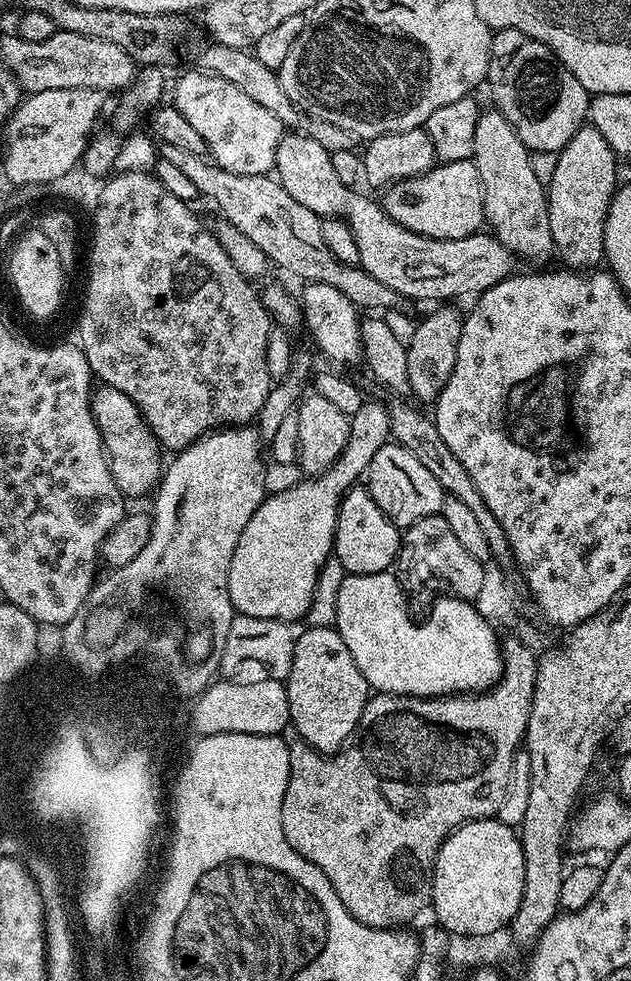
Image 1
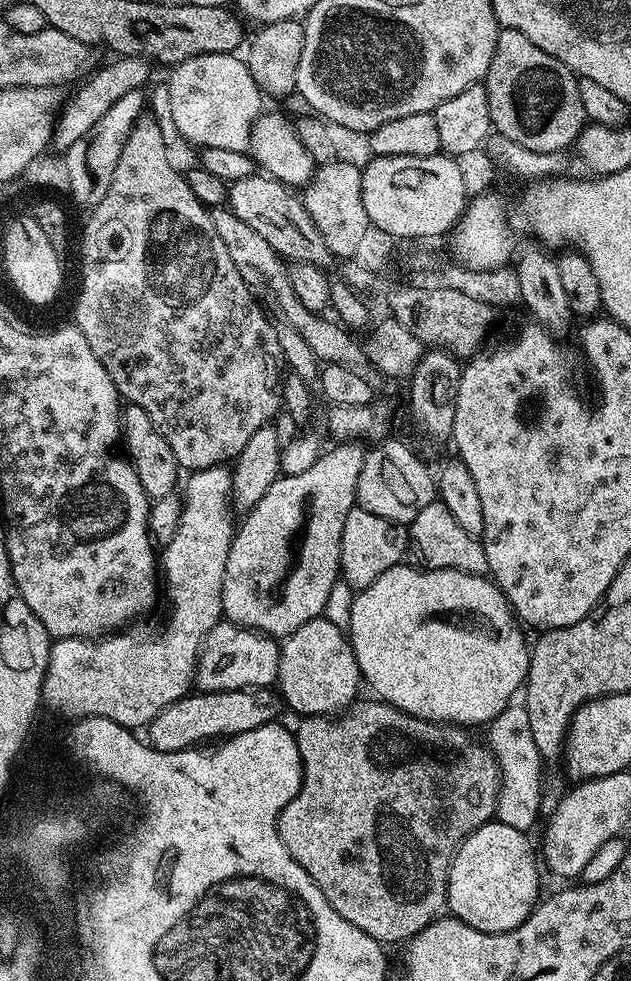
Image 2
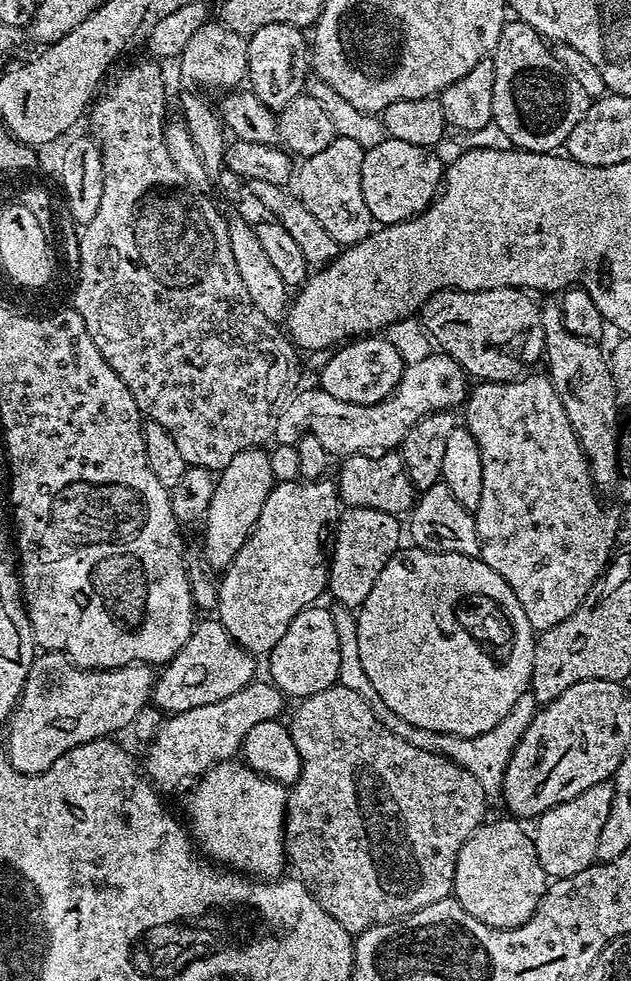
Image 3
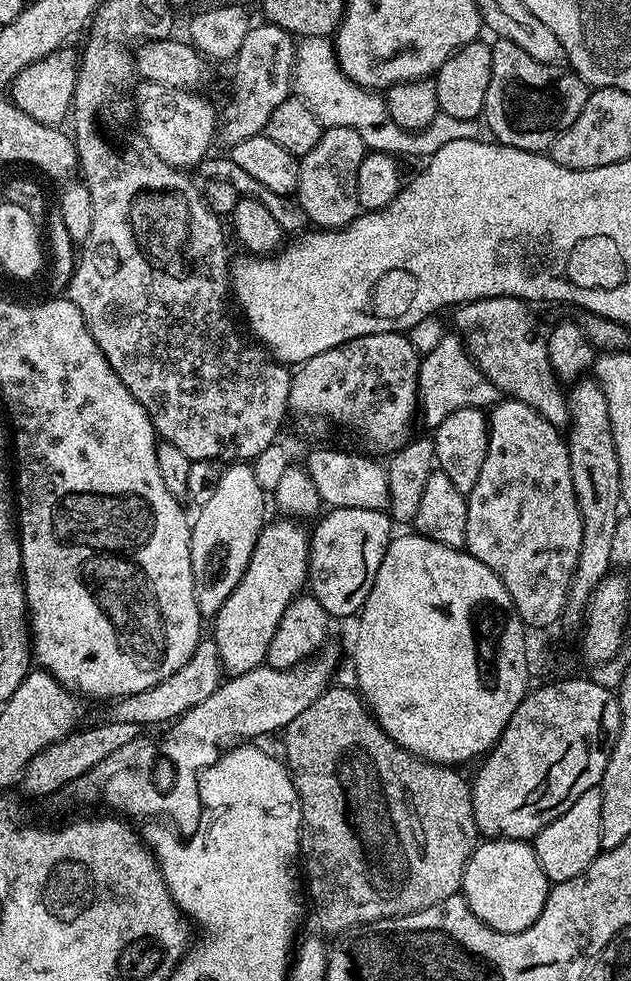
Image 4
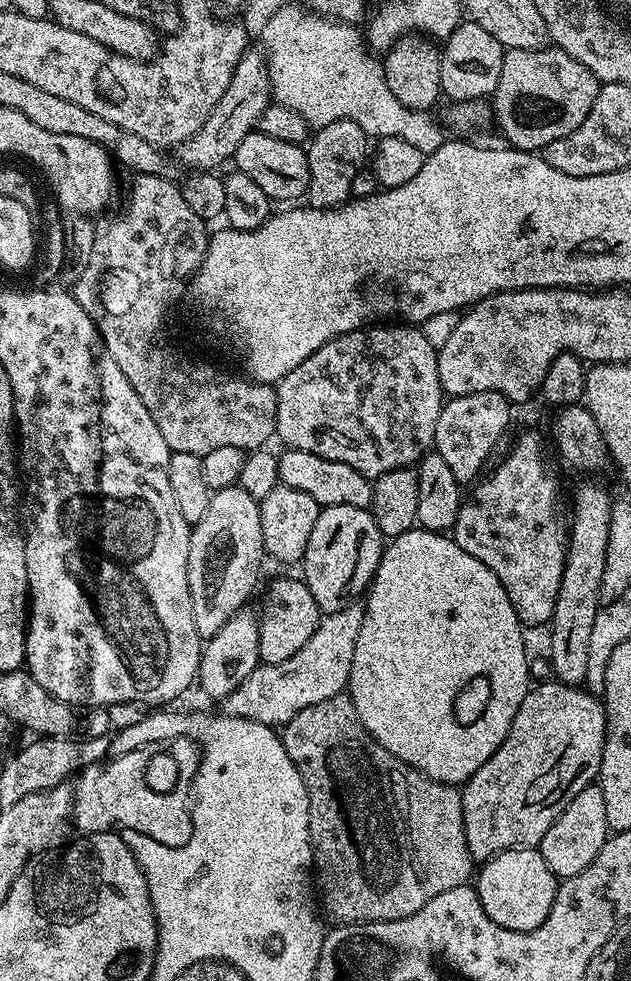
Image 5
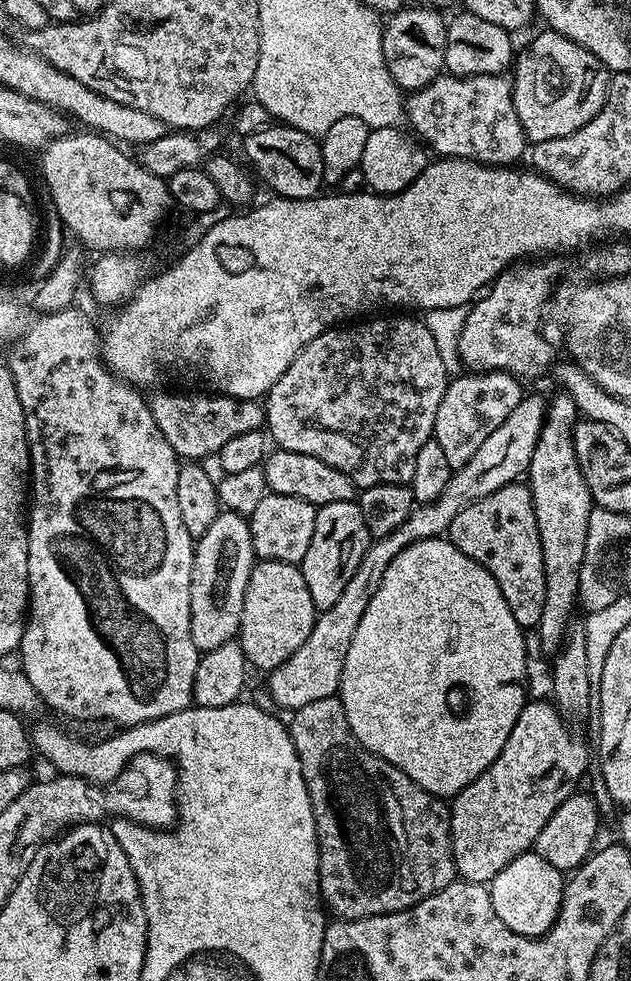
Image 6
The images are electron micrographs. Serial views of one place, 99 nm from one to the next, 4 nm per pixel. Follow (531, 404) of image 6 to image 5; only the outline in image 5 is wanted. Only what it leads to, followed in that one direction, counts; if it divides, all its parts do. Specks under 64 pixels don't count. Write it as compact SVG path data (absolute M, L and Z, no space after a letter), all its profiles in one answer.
M347 604L340 612L321 615L314 634L302 645L302 650L290 654L286 662L259 663L256 669L222 701L222 712L226 716L237 716L269 726L289 724L306 706L326 702L334 694L345 691L350 678L350 666L354 662L354 646L358 646L358 630L362 630L364 604Z

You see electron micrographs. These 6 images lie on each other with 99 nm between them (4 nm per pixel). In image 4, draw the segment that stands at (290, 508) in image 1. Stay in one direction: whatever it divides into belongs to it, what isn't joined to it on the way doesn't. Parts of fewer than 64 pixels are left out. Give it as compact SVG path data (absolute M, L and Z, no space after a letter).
M276 518L276 521L265 523L260 532L258 542L254 546L254 554L250 558L250 566L246 566L246 574L242 574L242 582L226 598L222 610L214 617L216 634L214 641L220 655L220 664L228 676L246 674L246 670L261 667L268 659L270 642L282 622L282 614L286 614L286 606L305 591L308 582L308 541L309 533L304 532L305 525L291 518Z

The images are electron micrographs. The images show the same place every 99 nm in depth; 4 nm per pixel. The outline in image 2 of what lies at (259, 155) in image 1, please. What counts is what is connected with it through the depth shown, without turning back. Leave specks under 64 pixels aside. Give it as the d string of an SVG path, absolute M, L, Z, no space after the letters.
M215 52L214 54L198 54L197 56L191 56L181 62L181 64L175 65L171 69L172 72L168 76L168 116L172 119L172 124L189 140L192 144L197 144L197 149L203 150L206 148L217 148L218 150L236 150L238 152L248 152L250 142L250 130L252 124L262 114L262 107L260 108L260 100L262 101L262 93L258 85L254 82L254 78L250 74L247 63L243 59L239 60L239 55L231 52Z

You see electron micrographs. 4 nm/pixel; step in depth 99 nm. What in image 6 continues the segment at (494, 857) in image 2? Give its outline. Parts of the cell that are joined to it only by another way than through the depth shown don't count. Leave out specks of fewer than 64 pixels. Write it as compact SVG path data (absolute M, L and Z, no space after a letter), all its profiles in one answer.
M534 850L523 852L506 870L502 870L488 884L488 893L494 902L494 914L523 936L542 937L554 926L560 917L562 894L566 883L565 873L559 872L546 858L542 858Z

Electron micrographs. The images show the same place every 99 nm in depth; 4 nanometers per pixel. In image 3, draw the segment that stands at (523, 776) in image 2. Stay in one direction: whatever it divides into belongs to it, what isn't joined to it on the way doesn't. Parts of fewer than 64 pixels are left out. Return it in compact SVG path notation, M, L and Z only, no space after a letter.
M526 691L521 697L510 706L509 713L503 718L502 722L498 722L493 730L488 730L485 734L473 737L459 737L456 735L444 735L438 731L423 730L421 727L410 726L405 719L400 718L382 700L376 700L376 704L372 704L372 700L367 700L368 706L379 723L386 730L393 734L394 737L402 738L404 741L410 741L415 749L426 750L427 753L436 754L438 757L444 757L448 761L454 762L456 765L465 769L467 773L474 776L474 780L478 782L479 788L483 790L483 794L487 799L496 799L503 791L505 768L509 764L513 750L516 749L517 742L522 734L525 733L526 727L533 720L533 716L538 710L536 699L532 692Z

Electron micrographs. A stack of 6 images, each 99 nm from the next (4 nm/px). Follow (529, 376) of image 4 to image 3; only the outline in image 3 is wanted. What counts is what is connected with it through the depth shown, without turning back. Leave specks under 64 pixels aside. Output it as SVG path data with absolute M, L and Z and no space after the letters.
M447 288L435 292L424 305L421 306L418 319L424 335L432 341L433 349L448 356L469 377L489 384L506 384L510 380L519 380L525 375L524 364L532 364L544 355L544 331L540 317L541 305L535 304L533 297L522 288L499 288L498 290L478 290L477 292L463 292Z

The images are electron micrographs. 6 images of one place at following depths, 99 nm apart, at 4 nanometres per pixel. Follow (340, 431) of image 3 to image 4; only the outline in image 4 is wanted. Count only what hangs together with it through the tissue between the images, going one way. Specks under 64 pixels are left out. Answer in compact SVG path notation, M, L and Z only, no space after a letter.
M445 334L442 342L434 350L423 353L420 373L416 379L418 389L418 412L429 424L429 429L436 429L454 410L463 408L491 409L501 399L502 393L476 368L463 339L456 334Z

